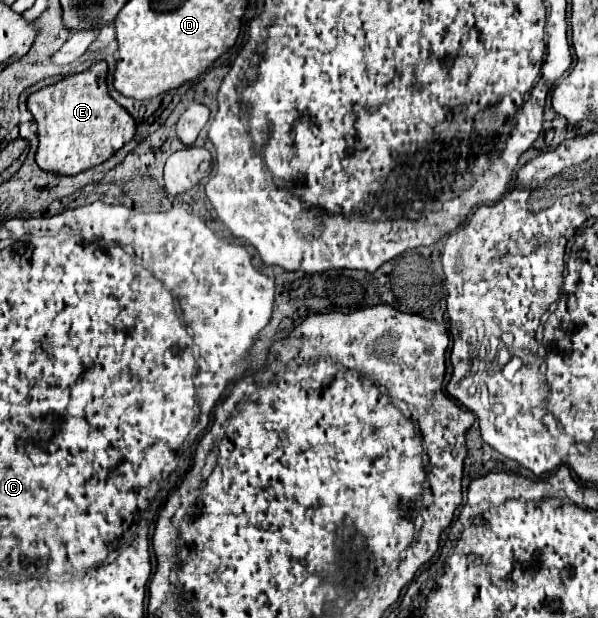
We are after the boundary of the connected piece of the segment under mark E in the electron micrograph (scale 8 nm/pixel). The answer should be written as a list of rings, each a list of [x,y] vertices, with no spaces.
[[[98,61],[88,71],[70,75],[70,77],[58,81],[56,85],[44,87],[42,91],[32,93],[28,97],[28,109],[34,115],[34,121],[38,123],[38,137],[40,137],[36,163],[44,171],[58,173],[58,175],[76,175],[80,171],[86,171],[90,167],[104,163],[134,137],[136,121],[128,115],[128,111],[122,105],[118,105],[110,97],[108,87],[106,87],[106,77],[108,77],[108,63]]]

